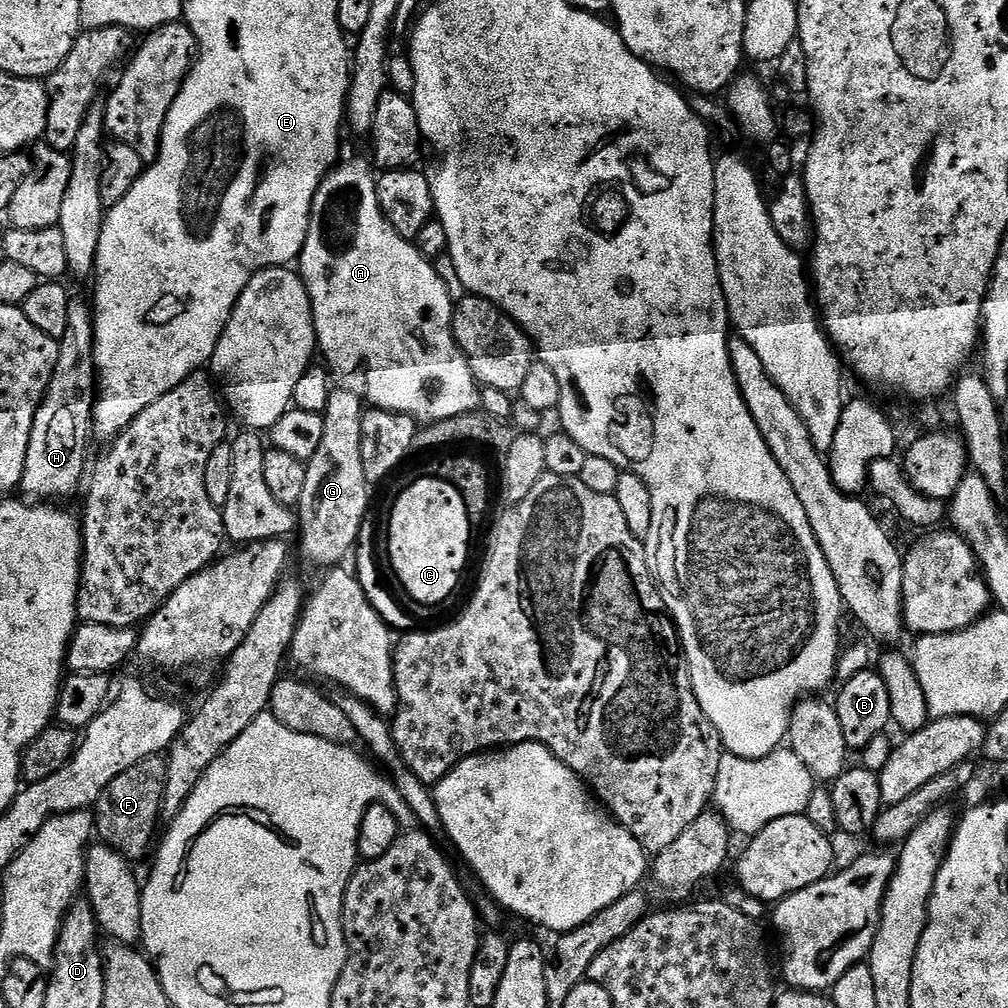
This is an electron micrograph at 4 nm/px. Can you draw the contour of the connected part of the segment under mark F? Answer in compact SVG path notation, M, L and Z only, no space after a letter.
M151 756L130 766L130 770L118 774L118 778L114 778L114 782L110 782L106 790L102 790L94 806L95 835L130 862L137 862L148 851L153 851L154 841L157 839L156 823L161 823L162 820L160 807L164 801L167 769L167 763L160 756Z

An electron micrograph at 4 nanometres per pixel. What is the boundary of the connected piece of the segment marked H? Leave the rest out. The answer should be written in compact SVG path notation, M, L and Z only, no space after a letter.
M74 298L72 300L69 309L69 321L66 322L66 331L59 341L60 346L57 365L54 366L54 373L51 374L50 378L50 386L47 387L47 392L39 406L38 414L36 414L34 418L34 429L30 434L30 446L27 448L26 466L23 467L23 478L20 487L23 493L24 491L26 492L24 493L25 495L40 500L55 500L54 498L70 495L77 488L80 480L82 479L82 482L86 476L86 464L84 468L84 459L88 456L88 432L90 436L90 429L92 428L92 406L98 391L98 385L96 383L96 363L94 362L94 342L96 339L94 338L94 326L92 325L92 308L87 299L79 300L79 298Z

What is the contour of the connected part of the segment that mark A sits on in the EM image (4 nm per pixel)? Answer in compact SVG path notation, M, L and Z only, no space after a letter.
M341 159L339 163L329 171L328 175L324 177L324 180L320 184L320 188L316 191L316 197L312 203L313 217L320 218L320 216L326 215L327 212L335 206L336 199L338 199L343 192L348 192L351 188L356 188L356 221L352 224L352 241L349 242L348 249L346 249L345 252L335 252L335 250L328 245L327 234L324 233L319 226L309 228L306 242L300 248L298 271L310 296L312 322L314 324L314 330L316 331L316 347L319 355L321 357L324 355L325 361L323 360L323 363L327 365L333 373L352 372L359 364L364 364L365 389L363 388L363 391L366 393L367 403L371 405L373 409L380 409L386 412L401 412L403 415L412 416L413 419L421 425L433 424L442 418L454 418L458 414L477 411L477 409L481 407L482 388L481 385L476 383L476 375L470 370L468 360L462 354L462 350L459 346L456 345L456 339L452 333L452 310L454 302L448 293L448 283L436 273L435 263L421 254L413 241L402 238L402 234L398 234L398 230L394 230L394 226L390 226L390 222L382 214L380 203L378 202L373 165L369 163L367 159L365 160L366 161L343 161L343 159Z

